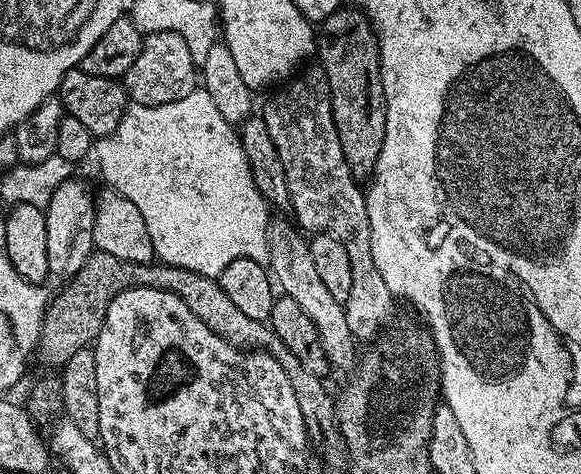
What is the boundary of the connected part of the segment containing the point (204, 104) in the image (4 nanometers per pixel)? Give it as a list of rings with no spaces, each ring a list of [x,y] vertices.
[[[210,93],[187,95],[176,102],[164,103],[158,107],[130,106],[123,111],[126,118],[126,158],[121,163],[121,175],[126,175],[130,182],[148,182],[148,206],[146,219],[149,236],[155,243],[155,257],[163,264],[174,265],[176,268],[195,268],[197,270],[221,270],[232,259],[230,240],[248,240],[252,236],[252,175],[250,168],[242,161],[242,153],[236,147],[235,133],[226,132],[228,123],[225,116],[217,111],[216,103]]]

